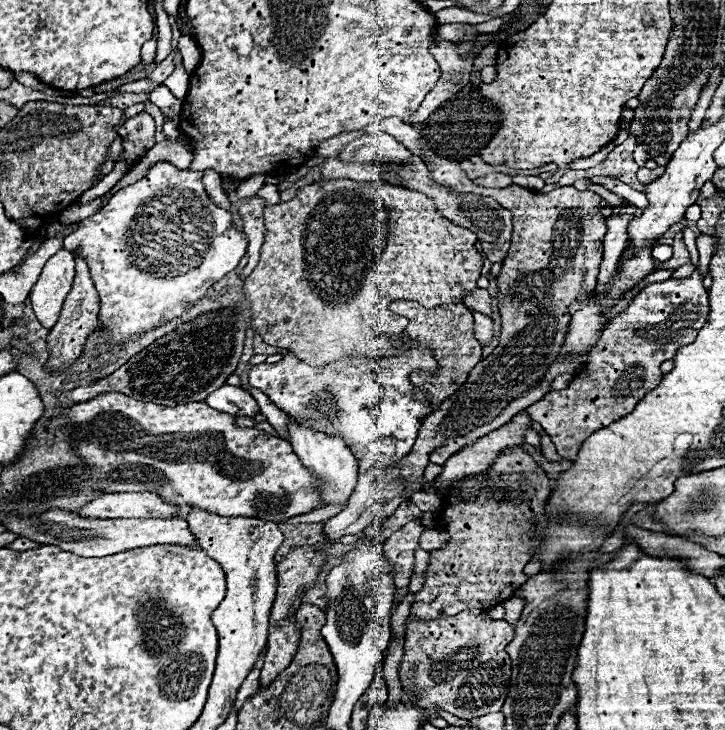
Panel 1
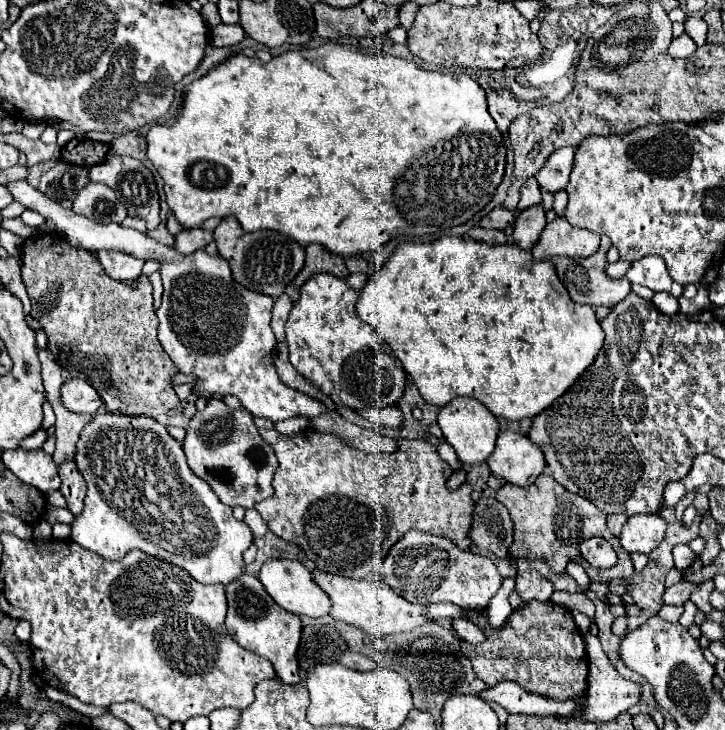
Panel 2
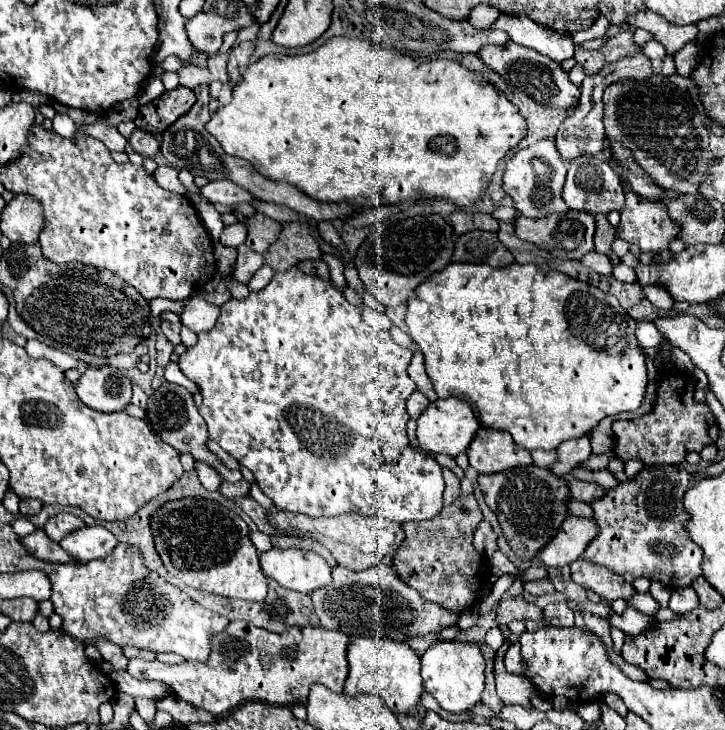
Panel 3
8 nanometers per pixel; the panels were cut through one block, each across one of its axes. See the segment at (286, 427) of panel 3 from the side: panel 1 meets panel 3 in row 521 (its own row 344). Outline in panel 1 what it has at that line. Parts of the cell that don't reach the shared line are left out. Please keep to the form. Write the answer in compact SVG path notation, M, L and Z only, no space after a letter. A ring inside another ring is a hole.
M404 334L390 336L390 340L392 356L386 358L344 358L316 368L288 354L278 364L252 366L248 382L268 394L300 426L328 436L342 436L358 460L360 474L376 466L396 466L412 450L424 418L432 414L424 392L412 388L408 376L412 372L436 372L438 364L428 346L410 346Z

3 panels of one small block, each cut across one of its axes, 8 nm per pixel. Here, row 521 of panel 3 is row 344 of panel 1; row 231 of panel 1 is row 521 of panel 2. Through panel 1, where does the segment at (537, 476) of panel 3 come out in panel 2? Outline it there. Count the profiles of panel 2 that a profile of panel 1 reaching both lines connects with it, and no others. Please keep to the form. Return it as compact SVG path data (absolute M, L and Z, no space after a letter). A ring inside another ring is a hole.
M540 474L538 480L526 488L506 482L500 490L496 490L496 500L500 500L510 510L514 522L514 542L510 546L510 554L514 558L528 558L528 560L542 558L550 562L556 572L564 572L566 562L576 560L586 568L592 580L602 580L602 582L630 578L634 574L630 554L624 552L624 548L618 548L618 562L614 568L594 568L580 556L578 546L582 540L592 536L604 538L608 534L606 516L586 498L564 490L550 474ZM556 522L558 522L558 530L556 530Z

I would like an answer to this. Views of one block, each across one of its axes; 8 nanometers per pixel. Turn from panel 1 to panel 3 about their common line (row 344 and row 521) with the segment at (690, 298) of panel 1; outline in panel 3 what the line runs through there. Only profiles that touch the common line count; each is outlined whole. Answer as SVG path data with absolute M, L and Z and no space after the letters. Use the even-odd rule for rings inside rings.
M644 466L634 478L616 484L602 498L594 500L590 506L594 510L598 534L590 540L588 548L584 550L584 558L594 564L610 568L612 572L620 574L628 584L632 584L636 578L646 576L650 580L662 582L666 588L690 586L692 580L702 576L700 572L702 552L700 546L692 544L692 540L688 540L688 534L684 532L684 508L680 508L680 500L688 490L688 482L690 482L690 474L684 468Z

